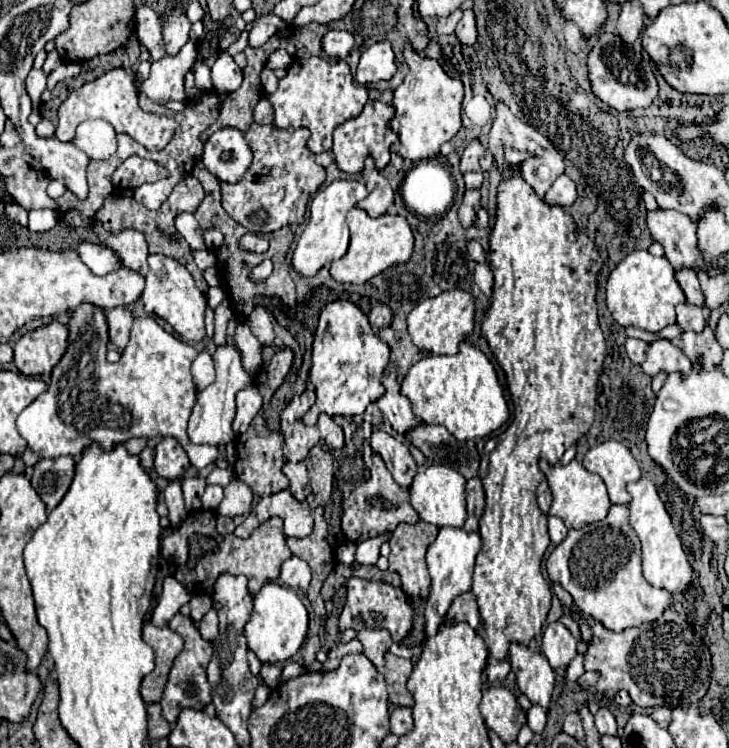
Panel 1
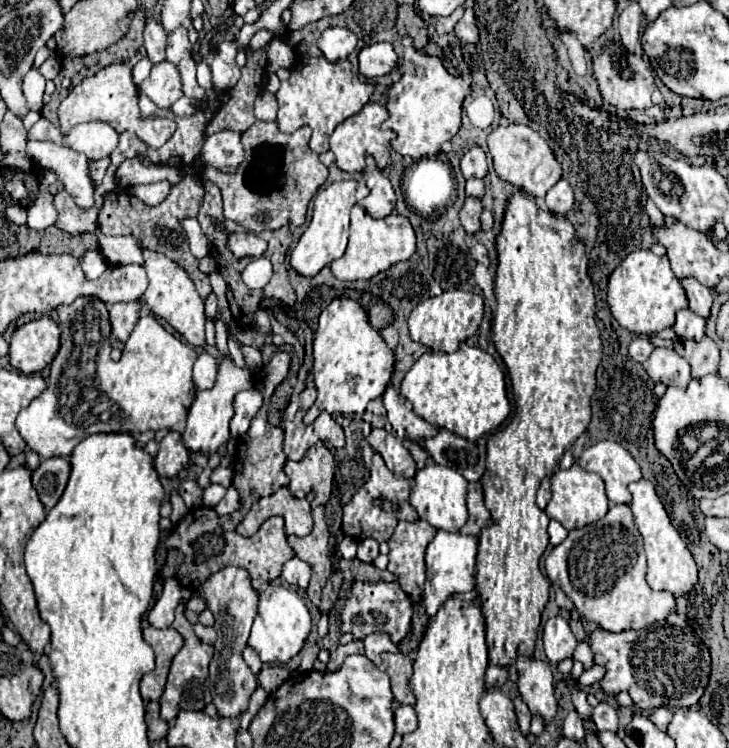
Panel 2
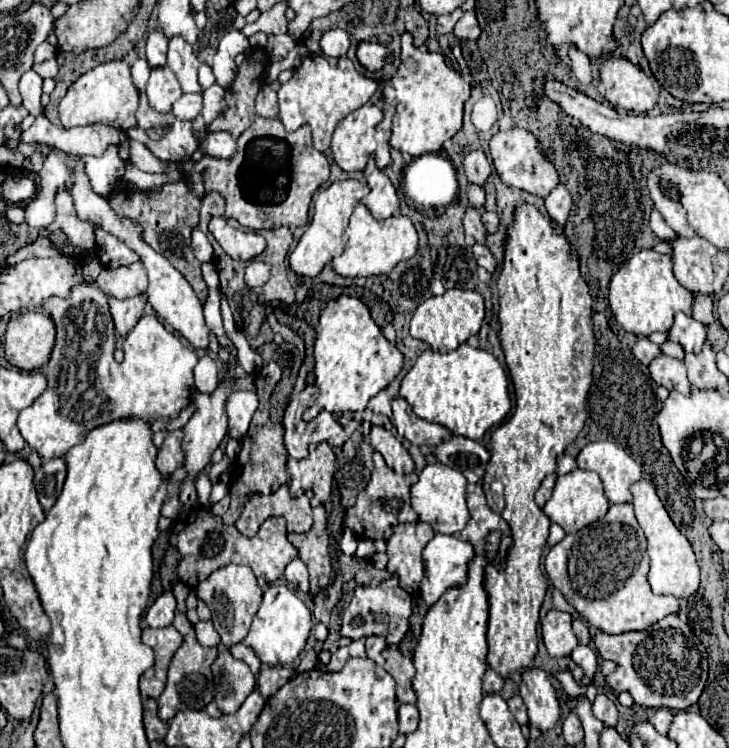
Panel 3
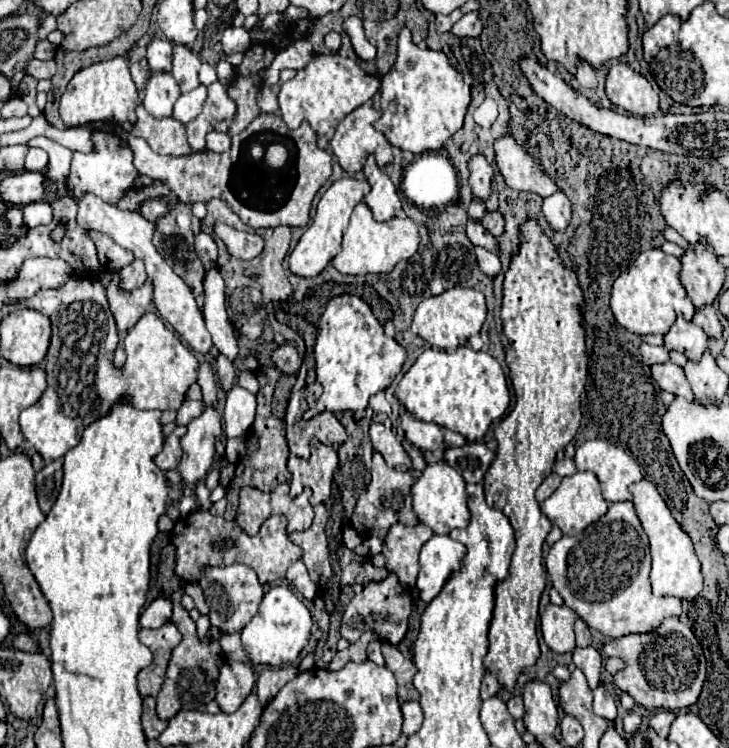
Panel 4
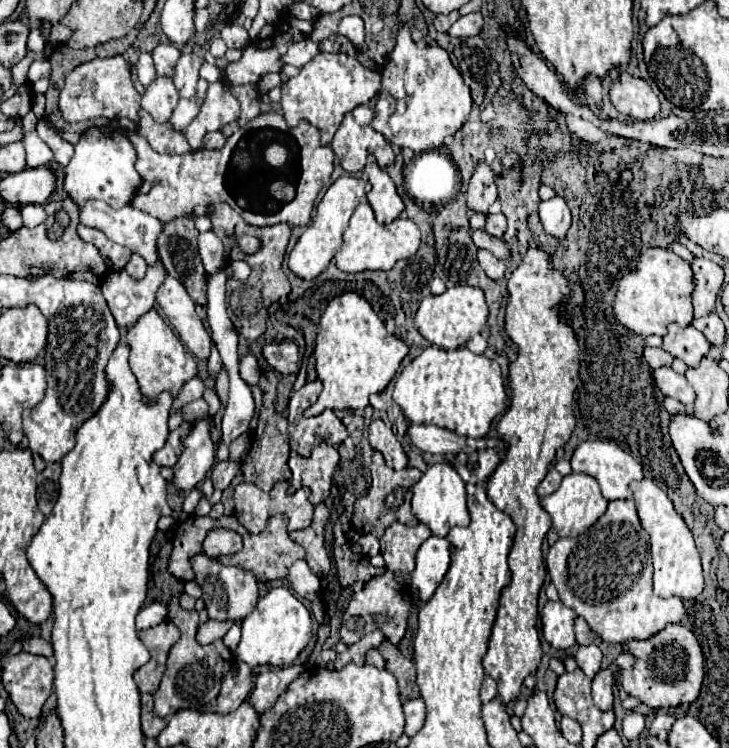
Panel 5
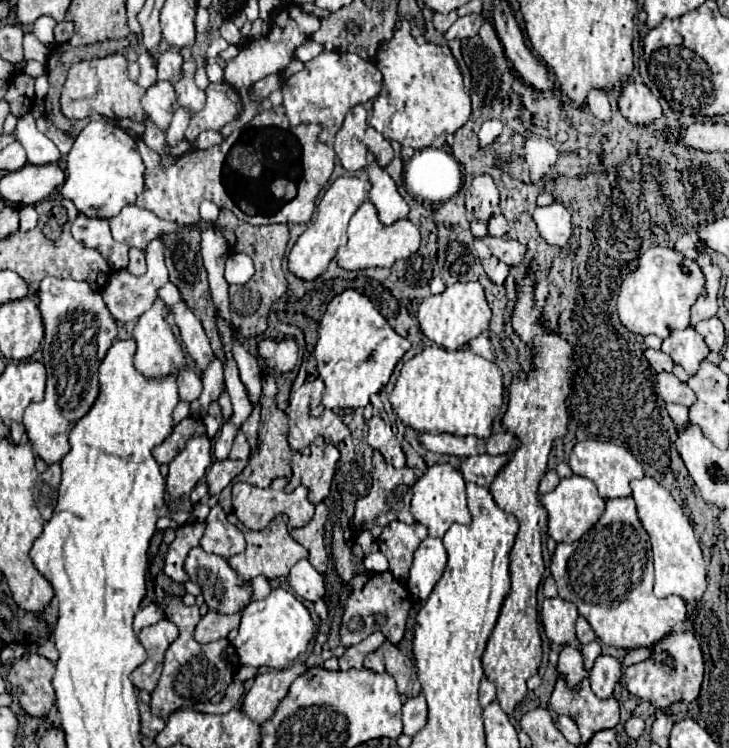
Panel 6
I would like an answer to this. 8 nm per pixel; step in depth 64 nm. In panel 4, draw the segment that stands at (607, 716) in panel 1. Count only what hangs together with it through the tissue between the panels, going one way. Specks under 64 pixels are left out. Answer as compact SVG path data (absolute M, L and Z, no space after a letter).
M598 686L598 688L594 690L594 712L596 712L598 716L606 718L610 724L616 720L614 696L612 696L606 688L602 688L602 686Z

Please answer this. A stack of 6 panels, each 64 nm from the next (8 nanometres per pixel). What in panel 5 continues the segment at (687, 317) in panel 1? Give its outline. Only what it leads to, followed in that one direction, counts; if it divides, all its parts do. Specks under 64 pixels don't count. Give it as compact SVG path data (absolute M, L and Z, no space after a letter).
M670 324L668 334L664 336L664 346L666 352L670 352L676 358L682 358L686 366L698 366L700 360L708 354L708 340L706 336L696 330L692 324L690 326L680 326L680 324Z

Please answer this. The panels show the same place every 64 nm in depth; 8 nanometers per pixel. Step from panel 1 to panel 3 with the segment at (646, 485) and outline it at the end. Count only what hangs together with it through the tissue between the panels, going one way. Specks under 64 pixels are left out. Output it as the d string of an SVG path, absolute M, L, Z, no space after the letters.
M640 480L630 486L630 492L634 496L632 504L634 504L636 520L638 520L640 528L644 530L644 536L648 542L648 556L650 556L648 582L652 586L652 592L654 594L672 594L676 598L692 596L700 586L700 570L698 570L690 542L686 540L684 534L680 534L680 530L670 520L652 482Z

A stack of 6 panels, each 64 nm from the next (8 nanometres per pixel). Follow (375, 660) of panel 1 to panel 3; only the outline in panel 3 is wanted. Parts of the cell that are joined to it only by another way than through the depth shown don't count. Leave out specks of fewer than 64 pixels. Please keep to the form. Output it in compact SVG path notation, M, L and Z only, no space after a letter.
M368 636L366 638L366 656L370 660L374 660L378 666L384 666L384 658L382 658L384 648L388 648L388 642L384 640L384 636Z

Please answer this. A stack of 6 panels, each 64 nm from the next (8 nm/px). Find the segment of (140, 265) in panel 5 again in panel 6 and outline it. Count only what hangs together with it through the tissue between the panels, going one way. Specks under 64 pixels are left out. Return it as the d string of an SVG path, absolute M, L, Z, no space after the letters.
M132 248L132 262L128 264L128 270L134 276L142 276L146 272L146 260L144 260L144 252L140 252L138 248Z

